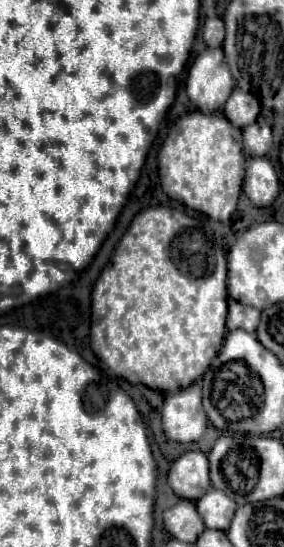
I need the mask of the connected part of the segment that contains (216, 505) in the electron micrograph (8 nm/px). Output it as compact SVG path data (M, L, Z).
M219 489L207 491L207 495L203 495L197 501L197 511L209 529L227 531L233 515L235 515L235 509L237 509L237 503Z

